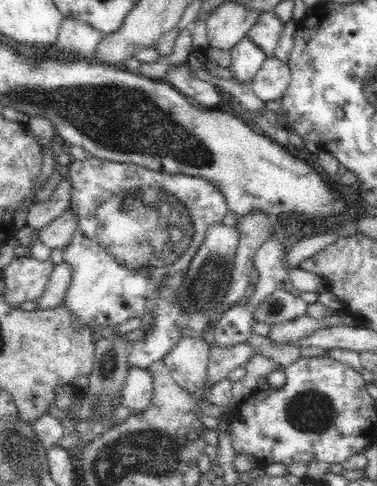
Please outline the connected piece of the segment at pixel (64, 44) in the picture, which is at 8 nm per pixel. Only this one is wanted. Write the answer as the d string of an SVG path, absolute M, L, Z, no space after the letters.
M64 18L60 25L56 50L60 60L91 60L96 44L104 38L104 33L92 26L72 18Z

